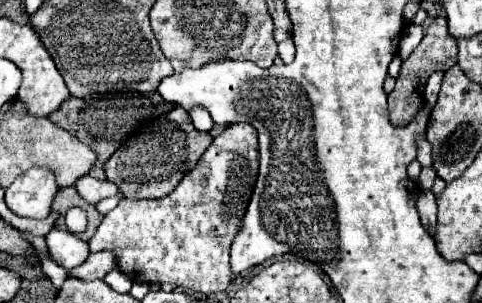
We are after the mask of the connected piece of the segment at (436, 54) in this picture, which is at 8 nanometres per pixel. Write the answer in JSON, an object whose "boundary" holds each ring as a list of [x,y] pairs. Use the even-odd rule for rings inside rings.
{"boundary":[[[435,17],[433,23],[427,27],[425,37],[421,39],[419,47],[403,61],[399,77],[397,77],[397,85],[395,89],[389,93],[389,113],[391,113],[391,123],[393,125],[407,125],[407,121],[411,119],[411,115],[419,109],[419,105],[423,103],[423,89],[427,83],[427,77],[433,71],[447,71],[449,67],[453,67],[457,63],[457,41],[449,35],[447,31],[447,21],[443,17]]]}

